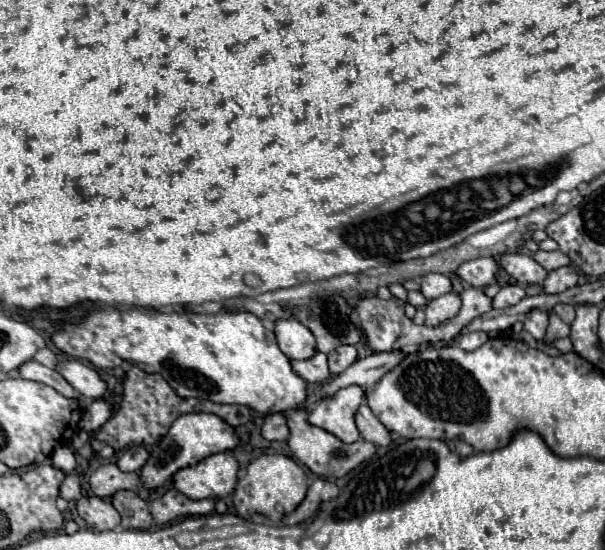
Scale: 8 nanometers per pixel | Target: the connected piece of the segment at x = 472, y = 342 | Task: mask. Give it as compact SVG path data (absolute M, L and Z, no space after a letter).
M478 331L478 333L466 333L466 335L460 337L458 347L462 347L464 351L476 351L486 339L488 339L488 335L482 333L482 331Z

